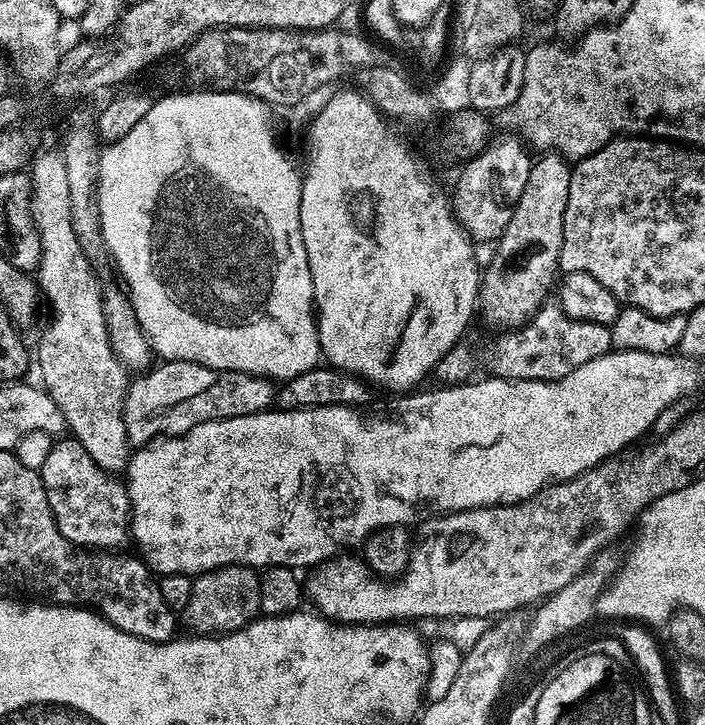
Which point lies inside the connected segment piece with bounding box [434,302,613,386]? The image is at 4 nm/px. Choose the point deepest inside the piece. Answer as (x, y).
(551, 345)

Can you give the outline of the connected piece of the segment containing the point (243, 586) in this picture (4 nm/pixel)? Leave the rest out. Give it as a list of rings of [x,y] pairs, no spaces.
[[[231,564],[193,579],[190,600],[182,611],[182,624],[189,628],[189,633],[214,636],[246,628],[260,615],[260,572],[241,564]]]

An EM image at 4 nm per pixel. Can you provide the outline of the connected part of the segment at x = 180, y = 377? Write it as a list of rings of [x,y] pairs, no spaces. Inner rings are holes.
[[[165,360],[159,366],[161,368],[153,367],[137,375],[140,377],[137,380],[135,377],[128,385],[124,421],[128,423],[129,445],[147,446],[161,438],[182,436],[202,422],[214,422],[226,418],[238,418],[246,414],[267,412],[273,407],[278,396],[278,388],[273,381],[262,376],[254,376],[250,372],[219,372],[201,364],[181,360]]]

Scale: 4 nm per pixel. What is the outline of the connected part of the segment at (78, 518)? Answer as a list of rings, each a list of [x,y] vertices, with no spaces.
[[[60,438],[53,443],[50,454],[46,457],[46,462],[38,469],[46,498],[50,502],[50,510],[54,514],[54,522],[58,530],[69,542],[76,545],[81,550],[120,550],[124,543],[129,543],[130,529],[132,526],[132,503],[128,497],[127,487],[120,484],[115,475],[109,474],[86,454],[86,450],[75,438]]]

